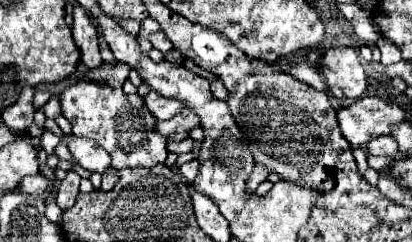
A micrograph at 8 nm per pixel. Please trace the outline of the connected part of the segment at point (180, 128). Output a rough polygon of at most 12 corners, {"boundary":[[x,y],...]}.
{"boundary":[[183,109],[169,121],[159,121],[161,135],[189,133],[199,127],[199,117]]}

